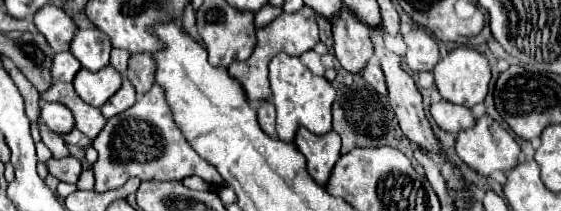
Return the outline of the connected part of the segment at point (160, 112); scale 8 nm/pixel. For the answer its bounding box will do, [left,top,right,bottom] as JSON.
[93,84,225,192]

